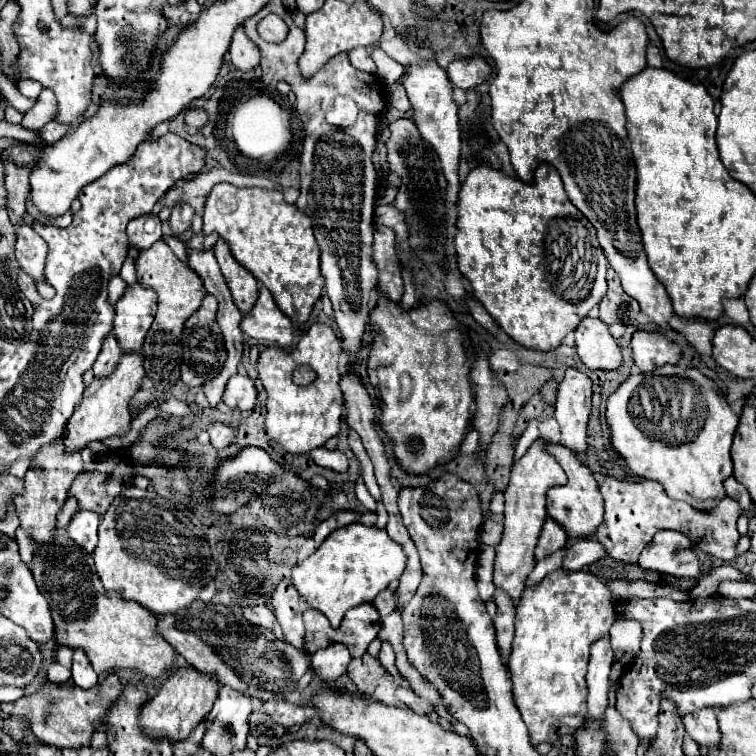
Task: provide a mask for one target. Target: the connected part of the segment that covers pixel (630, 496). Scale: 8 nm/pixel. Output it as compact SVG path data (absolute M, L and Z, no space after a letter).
M607 476L599 484L599 492L605 500L605 518L595 538L607 548L607 554L617 562L635 564L645 544L649 544L655 532L663 528L683 532L687 538L691 538L695 546L699 546L699 550L709 552L715 558L733 560L737 556L735 542L739 540L737 518L741 514L741 506L729 496L725 496L713 510L699 512L691 508L687 502L667 498L663 486L659 486L659 482L653 482L653 480L625 482L625 480Z

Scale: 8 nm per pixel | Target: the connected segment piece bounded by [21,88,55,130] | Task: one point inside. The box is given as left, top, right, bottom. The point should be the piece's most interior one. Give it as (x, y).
(40, 114)

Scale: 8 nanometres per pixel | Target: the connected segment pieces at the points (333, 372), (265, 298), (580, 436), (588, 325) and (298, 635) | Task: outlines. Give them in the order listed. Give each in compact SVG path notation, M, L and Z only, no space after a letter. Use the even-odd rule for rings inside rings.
M313 324L313 328L307 330L307 334L299 340L299 344L293 350L269 346L261 352L257 360L257 372L269 396L265 430L271 436L271 440L289 454L307 454L339 434L343 402L343 394L339 390L341 352L341 340L325 324ZM303 364L311 366L317 374L317 378L309 386L293 384L293 370Z
M267 288L259 290L259 300L251 312L247 312L241 320L241 330L263 342L273 342L277 346L291 346L293 342L293 324L275 304L273 296Z
M567 368L557 388L555 418L561 428L561 444L581 454L587 448L587 420L591 410L591 378L577 368Z
M581 318L575 330L575 346L581 362L591 370L615 370L623 362L621 348L601 318Z
M281 580L271 596L271 604L275 610L275 616L283 628L285 642L295 646L297 650L305 652L305 632L303 632L303 620L301 612L305 608L303 598L291 584L291 580Z

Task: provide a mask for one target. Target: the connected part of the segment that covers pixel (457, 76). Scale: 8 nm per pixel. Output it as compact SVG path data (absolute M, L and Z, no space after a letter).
M469 58L469 60L455 60L447 68L447 76L453 86L467 90L479 86L491 74L491 66L483 58Z

